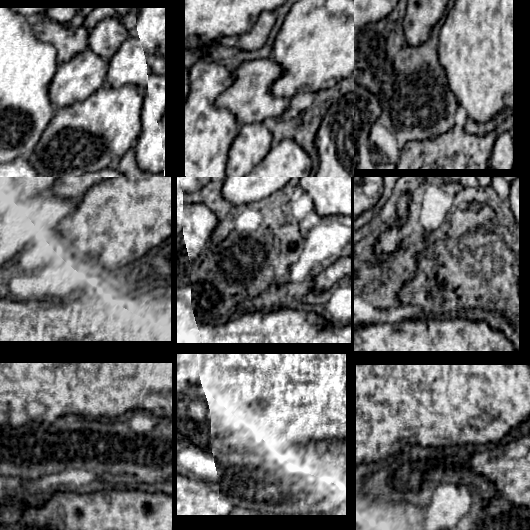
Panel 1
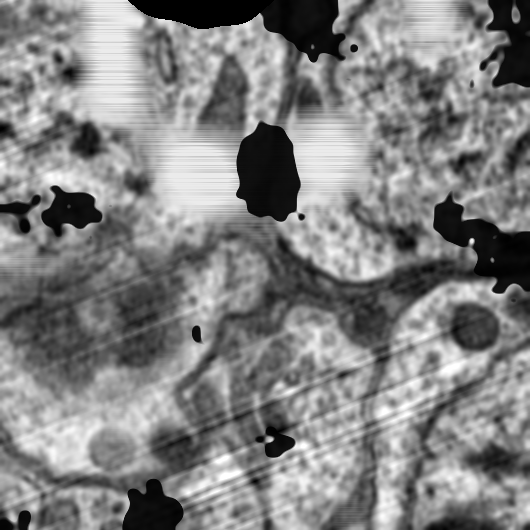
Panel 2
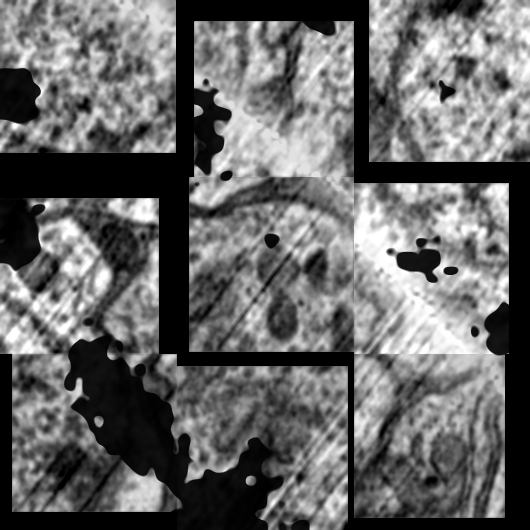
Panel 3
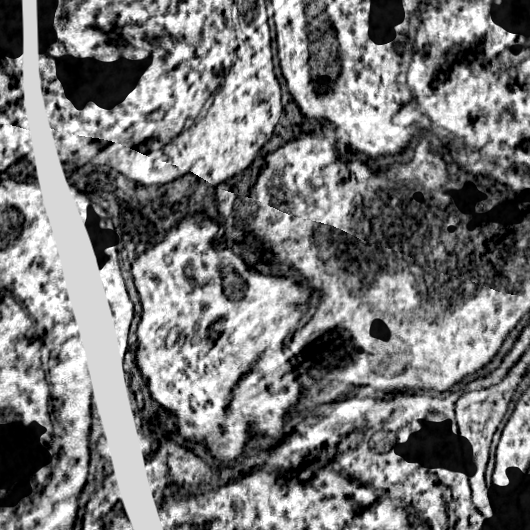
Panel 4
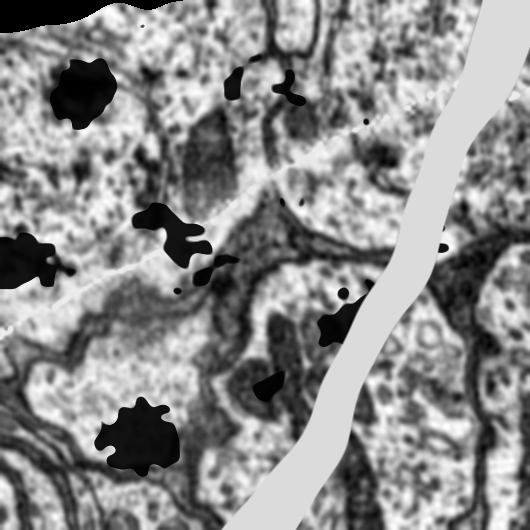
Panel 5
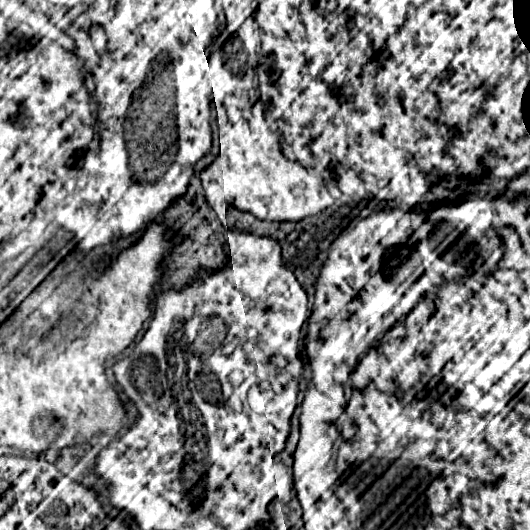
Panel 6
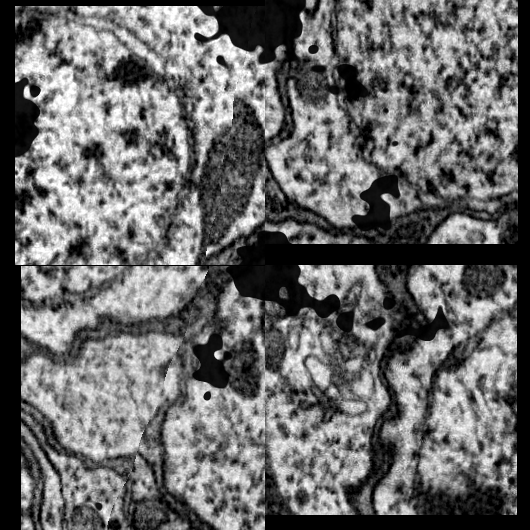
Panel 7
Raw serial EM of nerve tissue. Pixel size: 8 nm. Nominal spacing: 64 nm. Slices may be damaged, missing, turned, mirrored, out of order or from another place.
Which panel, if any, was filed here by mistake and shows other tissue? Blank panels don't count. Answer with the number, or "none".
1

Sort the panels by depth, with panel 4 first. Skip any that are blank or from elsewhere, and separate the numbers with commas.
4, 2, 6, 5, 7, 3

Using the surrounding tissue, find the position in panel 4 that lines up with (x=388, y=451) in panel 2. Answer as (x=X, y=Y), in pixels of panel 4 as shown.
(x=77, y=357)

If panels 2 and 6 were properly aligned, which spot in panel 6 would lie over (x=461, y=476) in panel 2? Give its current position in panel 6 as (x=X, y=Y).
(x=387, y=412)

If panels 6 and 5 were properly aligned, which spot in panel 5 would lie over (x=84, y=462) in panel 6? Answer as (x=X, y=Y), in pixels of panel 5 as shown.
(x=196, y=478)

